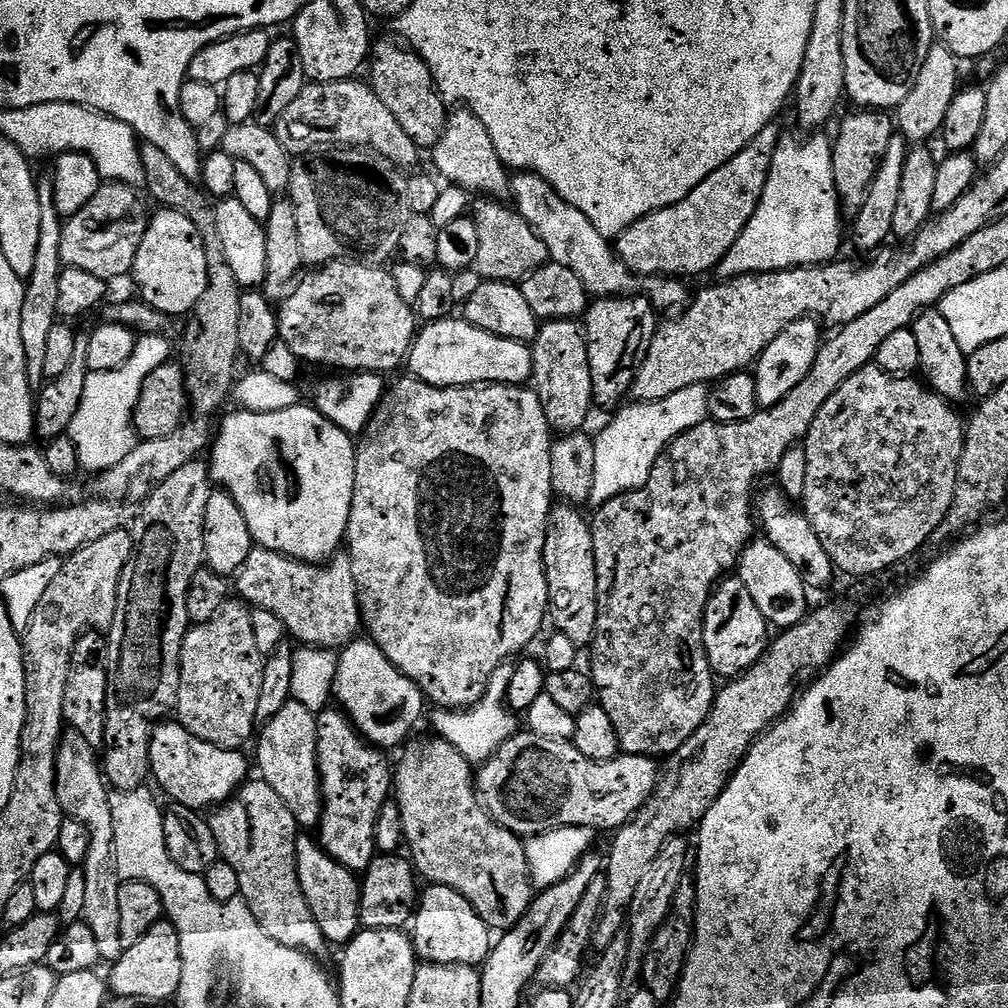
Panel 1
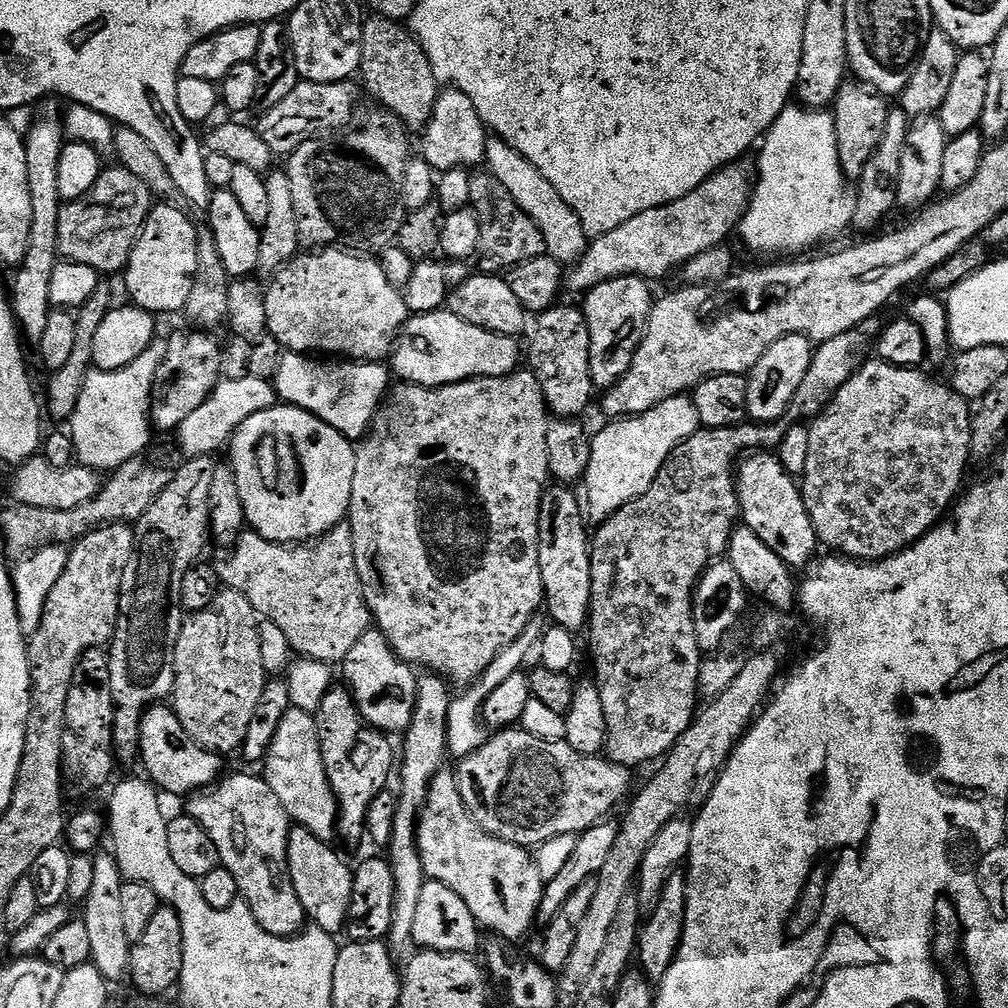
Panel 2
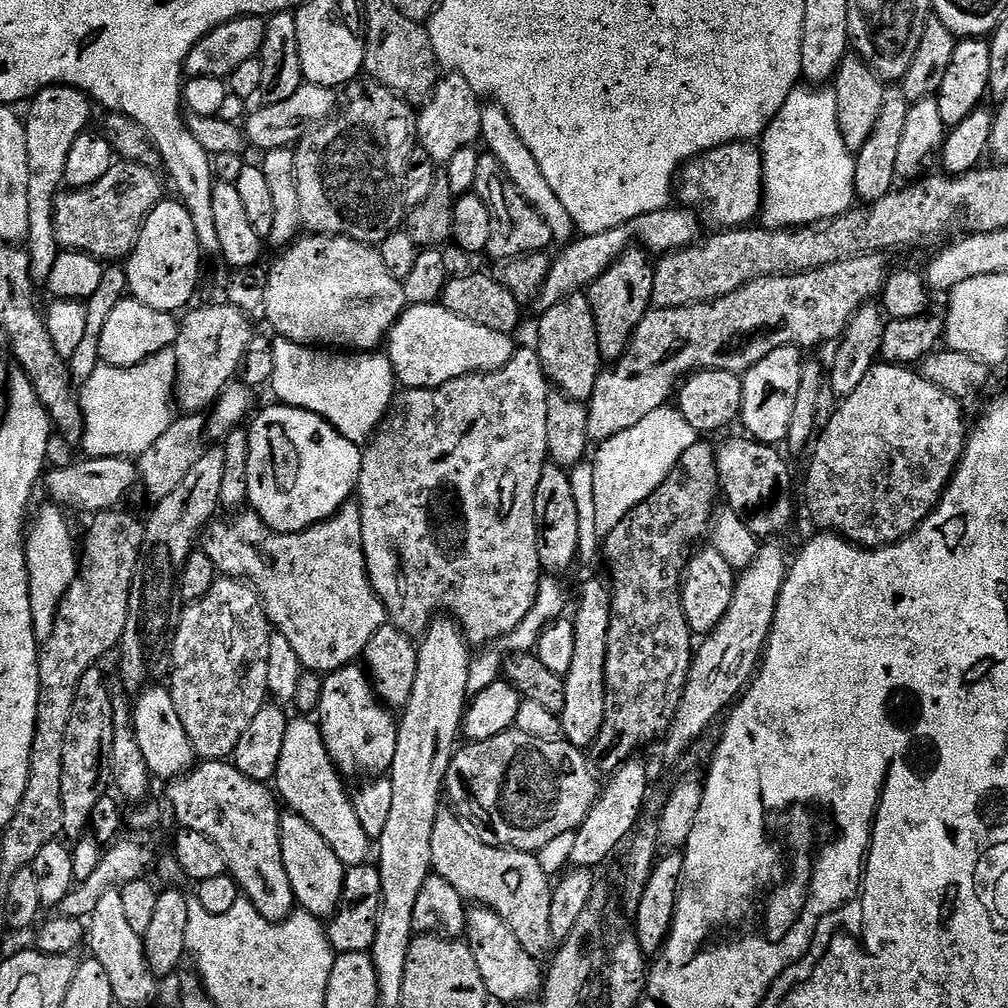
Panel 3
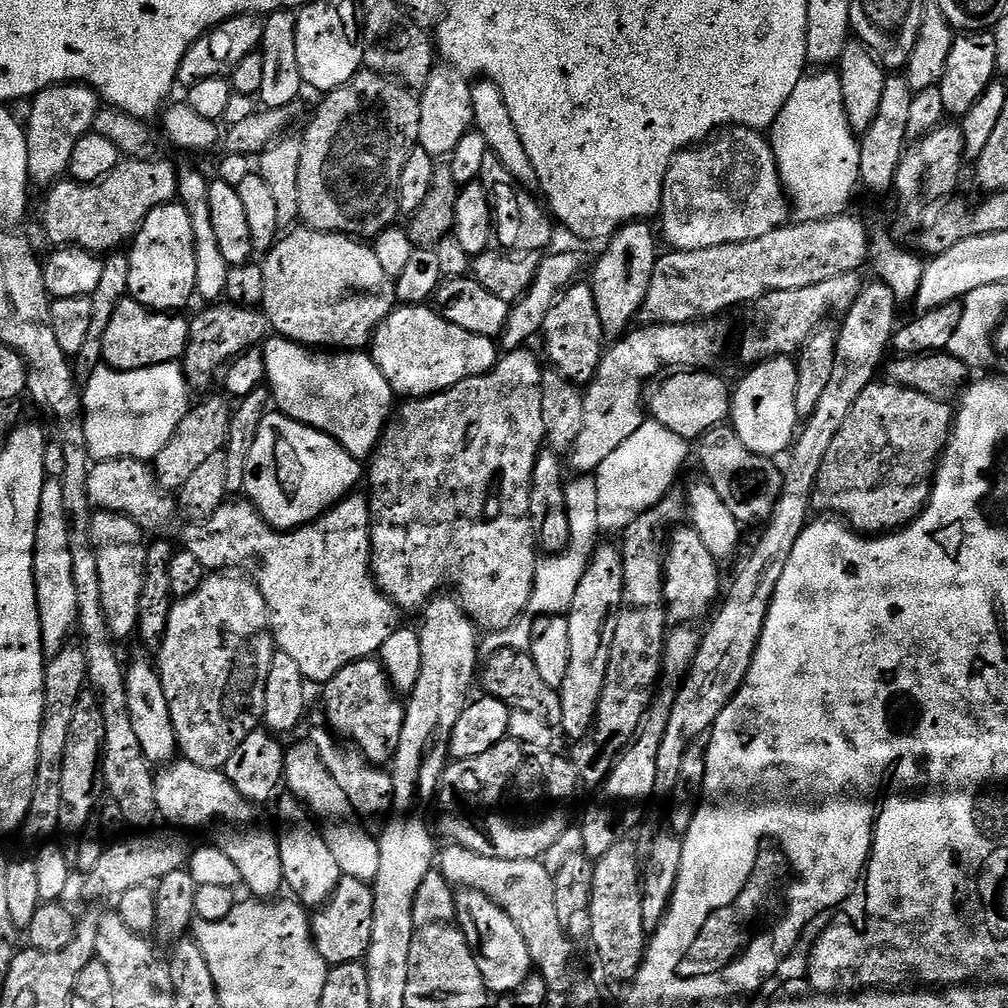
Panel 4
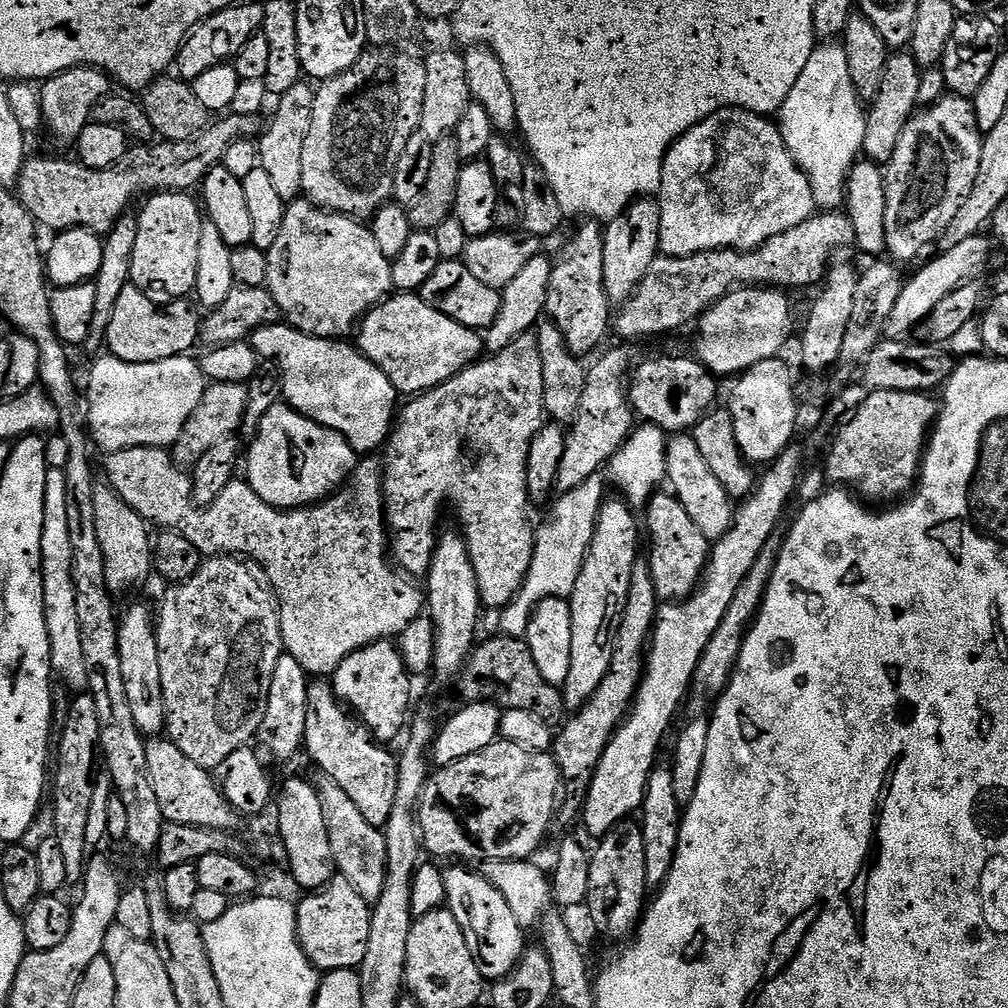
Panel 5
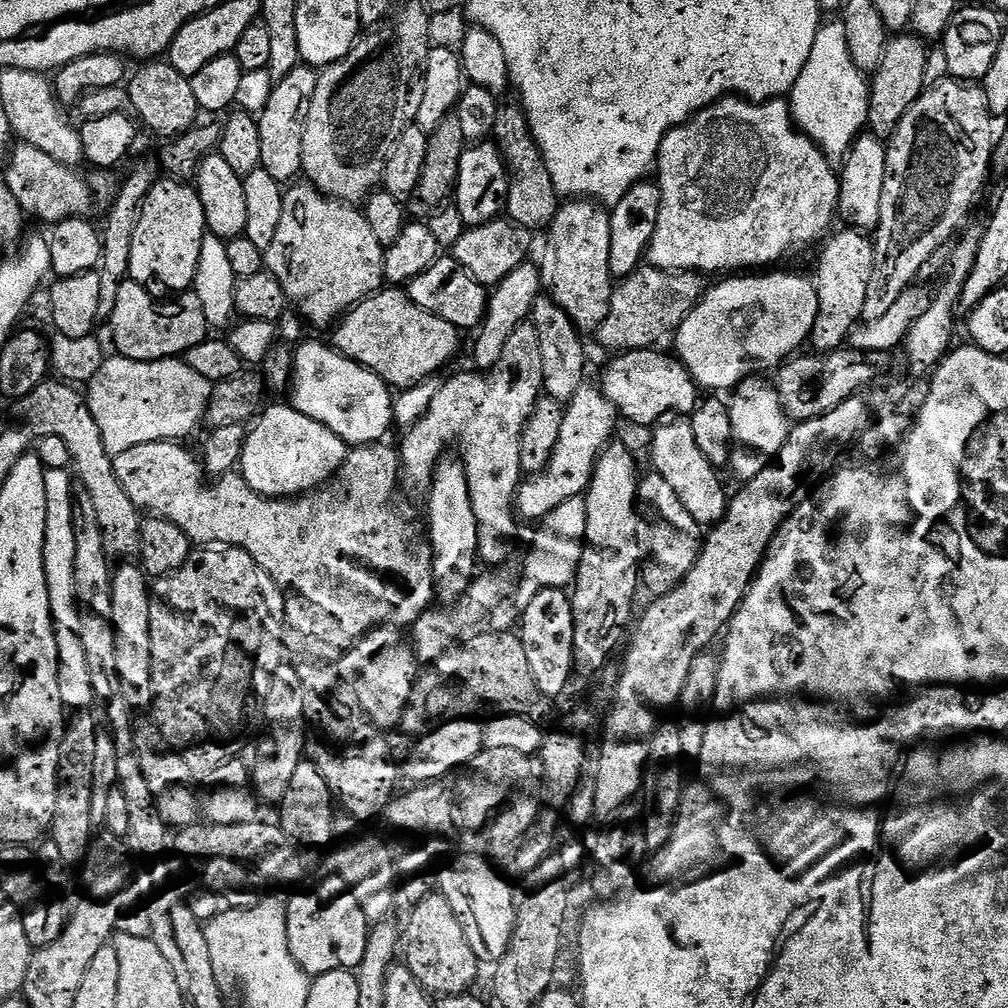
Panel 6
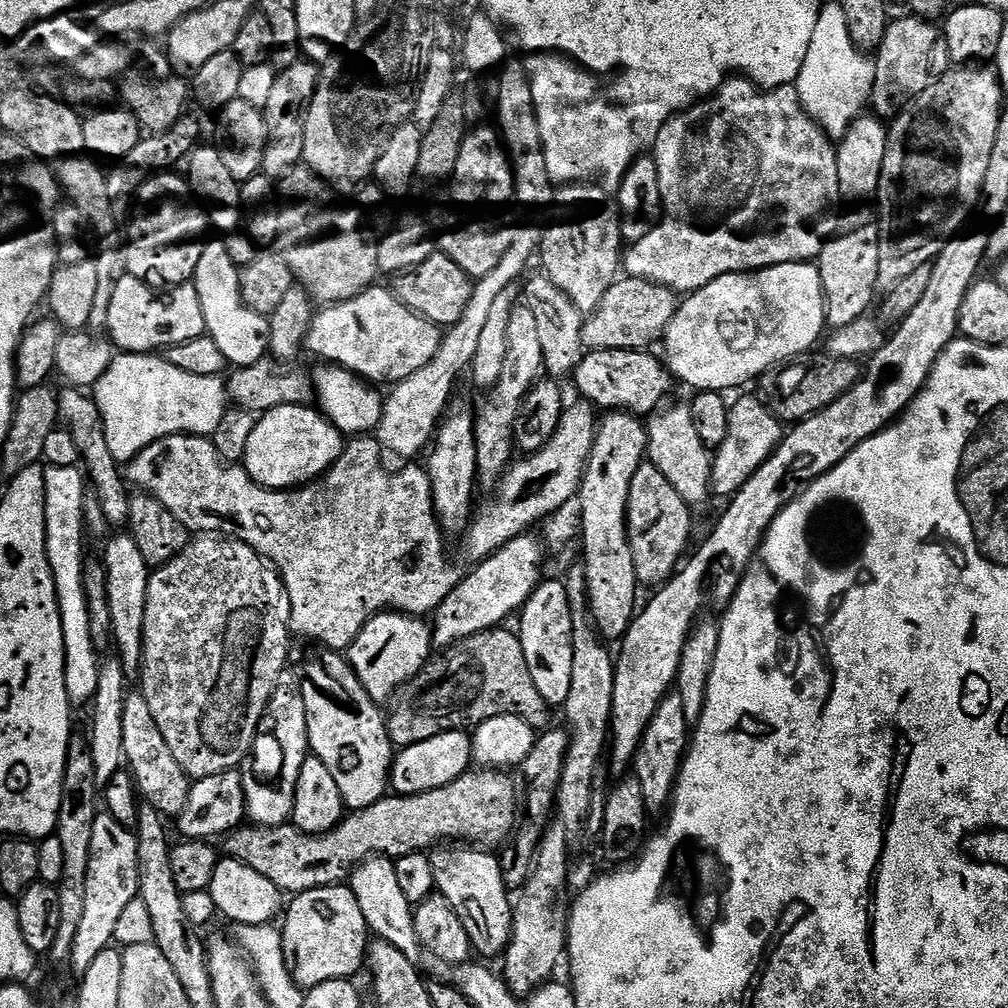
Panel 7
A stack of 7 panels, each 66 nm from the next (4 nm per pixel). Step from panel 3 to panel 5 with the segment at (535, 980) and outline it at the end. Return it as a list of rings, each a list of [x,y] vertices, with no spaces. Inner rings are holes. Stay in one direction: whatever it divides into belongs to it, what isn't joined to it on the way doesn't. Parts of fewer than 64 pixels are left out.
[[[460,866],[464,868],[447,869],[444,872],[444,881],[446,882],[446,907],[449,912],[458,918],[458,926],[464,928],[466,934],[466,946],[470,946],[470,954],[474,954],[478,970],[484,976],[485,981],[495,982],[504,976],[509,976],[516,968],[516,963],[524,957],[526,947],[525,929],[518,924],[518,918],[514,916],[506,898],[499,893],[488,880],[487,876],[479,871],[471,872],[471,867]]]

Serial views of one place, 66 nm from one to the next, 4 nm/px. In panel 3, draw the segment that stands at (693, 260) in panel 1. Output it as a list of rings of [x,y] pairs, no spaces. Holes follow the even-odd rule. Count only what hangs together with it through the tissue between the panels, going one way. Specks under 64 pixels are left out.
[[[669,206],[661,212],[651,212],[645,216],[639,216],[631,220],[629,224],[623,224],[614,230],[606,230],[602,234],[581,235],[579,239],[569,243],[561,251],[565,252],[560,257],[555,257],[552,260],[552,268],[548,272],[540,295],[534,301],[534,308],[537,308],[537,313],[542,314],[546,310],[558,306],[558,302],[567,296],[574,296],[581,290],[587,290],[593,282],[602,278],[602,274],[606,274],[606,270],[610,270],[612,263],[619,256],[623,256],[629,246],[639,246],[652,254],[655,252],[671,254],[681,252],[684,248],[691,248],[697,243],[698,237],[696,235],[700,232],[700,226],[702,228],[701,221],[695,211],[683,206]]]

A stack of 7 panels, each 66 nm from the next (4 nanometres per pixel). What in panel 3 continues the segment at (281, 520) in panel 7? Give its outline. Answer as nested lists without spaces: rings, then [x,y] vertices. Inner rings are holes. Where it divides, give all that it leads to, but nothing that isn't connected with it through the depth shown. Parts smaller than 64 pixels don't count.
[[[93,456],[83,459],[77,459],[65,468],[52,468],[43,477],[42,488],[48,491],[47,499],[65,510],[85,508],[88,514],[119,509],[123,505],[120,503],[131,494],[132,487],[134,489],[137,487],[137,465],[131,459],[123,456],[115,456],[114,458]],[[349,502],[343,504],[335,516],[314,525],[312,528],[308,528],[304,532],[274,532],[266,527],[264,521],[251,510],[241,511],[233,516],[236,517],[232,521],[217,519],[209,524],[202,533],[202,550],[214,562],[217,573],[224,578],[235,578],[241,582],[247,582],[256,589],[260,601],[264,604],[264,612],[268,615],[268,623],[272,625],[275,631],[282,634],[282,638],[288,639],[294,654],[298,654],[298,658],[304,663],[305,669],[309,673],[327,674],[339,668],[345,668],[347,664],[359,661],[364,655],[370,638],[374,638],[374,634],[378,634],[378,630],[382,625],[389,623],[388,612],[384,608],[384,603],[373,592],[372,583],[366,570],[366,558],[362,550],[362,514],[360,513],[359,503]]]

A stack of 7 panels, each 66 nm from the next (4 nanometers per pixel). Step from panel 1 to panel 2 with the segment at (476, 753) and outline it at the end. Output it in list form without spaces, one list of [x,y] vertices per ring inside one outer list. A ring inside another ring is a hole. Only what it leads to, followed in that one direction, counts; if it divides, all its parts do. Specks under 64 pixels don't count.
[[[540,618],[533,619],[514,643],[499,652],[498,658],[487,667],[483,675],[475,683],[469,685],[463,691],[465,693],[462,696],[457,695],[453,699],[447,716],[447,744],[451,757],[456,756],[455,759],[458,760],[464,759],[484,745],[488,737],[487,729],[482,723],[482,705],[485,698],[489,697],[494,690],[498,690],[498,687],[502,686],[502,683],[506,682],[511,674],[519,672],[525,667],[524,662],[531,652],[533,655],[545,630],[546,624],[543,624]]]

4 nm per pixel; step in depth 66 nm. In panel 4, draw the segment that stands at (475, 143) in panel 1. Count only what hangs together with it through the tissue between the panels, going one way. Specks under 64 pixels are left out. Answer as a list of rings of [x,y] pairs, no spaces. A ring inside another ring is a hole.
[[[437,63],[433,67],[430,78],[424,83],[419,97],[418,144],[425,148],[427,154],[435,158],[447,157],[458,146],[458,142],[461,142],[462,136],[474,126],[474,102],[469,77],[459,72],[452,64]]]

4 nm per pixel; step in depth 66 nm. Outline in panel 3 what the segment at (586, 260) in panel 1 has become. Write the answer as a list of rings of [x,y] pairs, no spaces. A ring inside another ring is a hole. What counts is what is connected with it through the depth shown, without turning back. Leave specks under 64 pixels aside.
[[[494,103],[482,107],[480,140],[488,147],[485,149],[500,163],[500,171],[507,176],[509,184],[518,190],[518,194],[522,194],[522,198],[526,198],[526,202],[530,206],[534,206],[534,210],[538,210],[538,214],[544,219],[546,226],[550,226],[553,241],[560,246],[567,245],[577,235],[577,230],[566,206],[562,206],[558,194],[554,194],[550,182],[546,182],[546,177],[543,176],[534,154],[530,154],[530,149],[526,147],[526,142],[522,142],[522,138],[518,138],[518,132],[514,130],[514,126],[506,118],[506,114]]]

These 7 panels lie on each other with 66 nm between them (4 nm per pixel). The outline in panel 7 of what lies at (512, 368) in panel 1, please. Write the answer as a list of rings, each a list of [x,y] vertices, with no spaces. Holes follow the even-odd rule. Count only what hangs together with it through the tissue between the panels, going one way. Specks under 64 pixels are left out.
[[[381,286],[367,288],[362,294],[350,298],[341,304],[331,304],[319,309],[313,315],[312,325],[306,341],[307,351],[321,356],[321,361],[337,365],[354,372],[368,382],[376,380],[392,380],[399,382],[410,378],[416,370],[422,370],[426,362],[430,362],[440,349],[442,332],[437,325],[422,318],[417,312],[412,312],[398,297],[395,291],[388,292]]]

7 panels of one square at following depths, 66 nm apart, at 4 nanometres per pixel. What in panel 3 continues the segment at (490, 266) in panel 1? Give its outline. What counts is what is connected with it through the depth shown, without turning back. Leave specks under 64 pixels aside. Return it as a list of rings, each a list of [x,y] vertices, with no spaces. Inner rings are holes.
[[[491,154],[481,155],[478,162],[475,195],[481,196],[490,210],[490,242],[486,253],[487,259],[507,262],[516,260],[520,256],[529,256],[535,252],[548,252],[553,247],[554,241],[550,234],[550,226],[518,194],[518,190],[508,182],[507,176],[500,171],[500,163]]]

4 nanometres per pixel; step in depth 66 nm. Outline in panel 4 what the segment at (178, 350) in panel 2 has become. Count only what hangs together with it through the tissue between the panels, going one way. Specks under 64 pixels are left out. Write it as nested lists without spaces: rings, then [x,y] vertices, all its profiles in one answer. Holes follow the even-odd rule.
[[[216,302],[211,306],[204,306],[204,309],[195,317],[191,317],[188,326],[188,349],[184,351],[182,357],[182,367],[188,383],[193,389],[204,388],[212,380],[212,375],[219,373],[240,353],[248,348],[255,348],[269,335],[270,325],[268,317],[264,315],[259,307],[246,304],[234,304],[231,302]]]

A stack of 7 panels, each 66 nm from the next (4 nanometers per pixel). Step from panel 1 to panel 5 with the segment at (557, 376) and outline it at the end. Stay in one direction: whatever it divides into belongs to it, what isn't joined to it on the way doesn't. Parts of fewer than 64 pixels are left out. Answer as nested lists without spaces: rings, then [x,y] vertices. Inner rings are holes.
[[[584,222],[565,246],[565,256],[553,267],[548,283],[546,316],[558,326],[569,352],[585,358],[610,332],[610,301],[604,290],[602,254],[604,253],[604,228],[596,222]]]

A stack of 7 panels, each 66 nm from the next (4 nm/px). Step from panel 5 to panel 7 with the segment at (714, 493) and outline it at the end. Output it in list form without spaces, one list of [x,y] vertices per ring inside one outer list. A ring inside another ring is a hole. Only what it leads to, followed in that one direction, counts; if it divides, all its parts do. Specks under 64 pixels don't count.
[[[691,407],[668,408],[657,411],[647,421],[648,446],[647,459],[666,477],[666,482],[682,494],[682,498],[689,506],[704,504],[712,491],[712,458],[713,453],[704,445],[702,438],[698,438],[698,426],[694,426]]]

